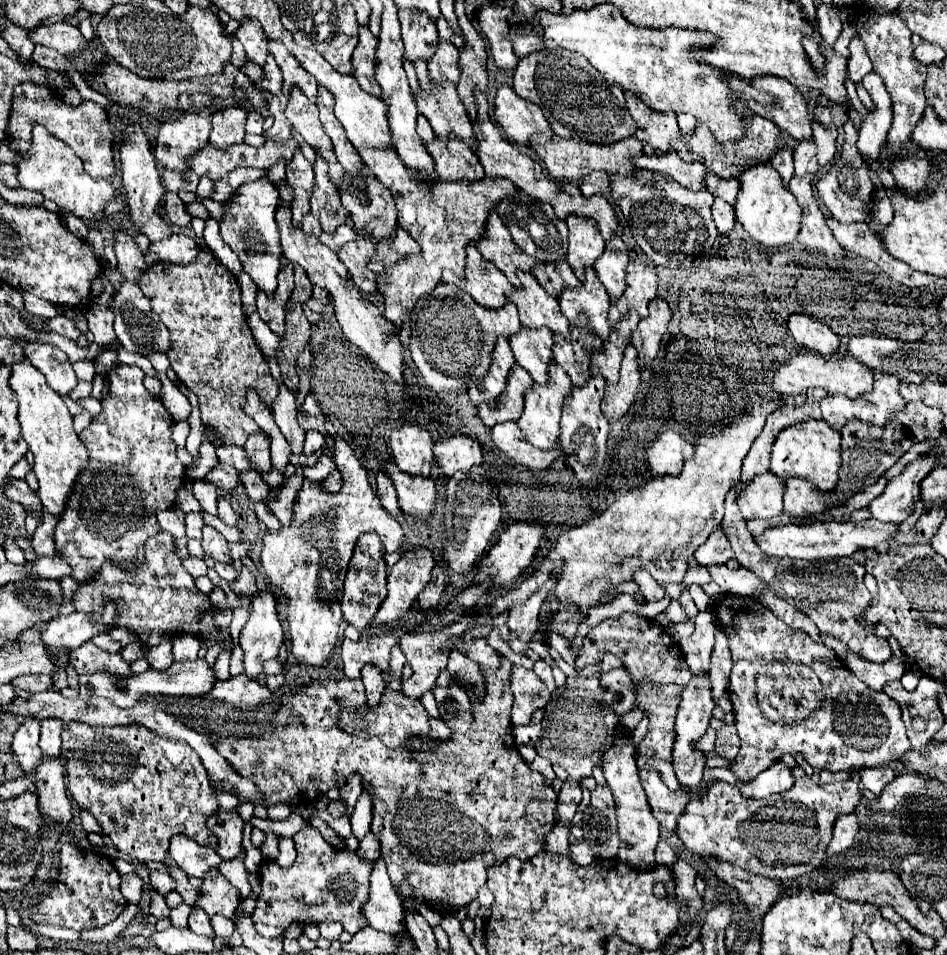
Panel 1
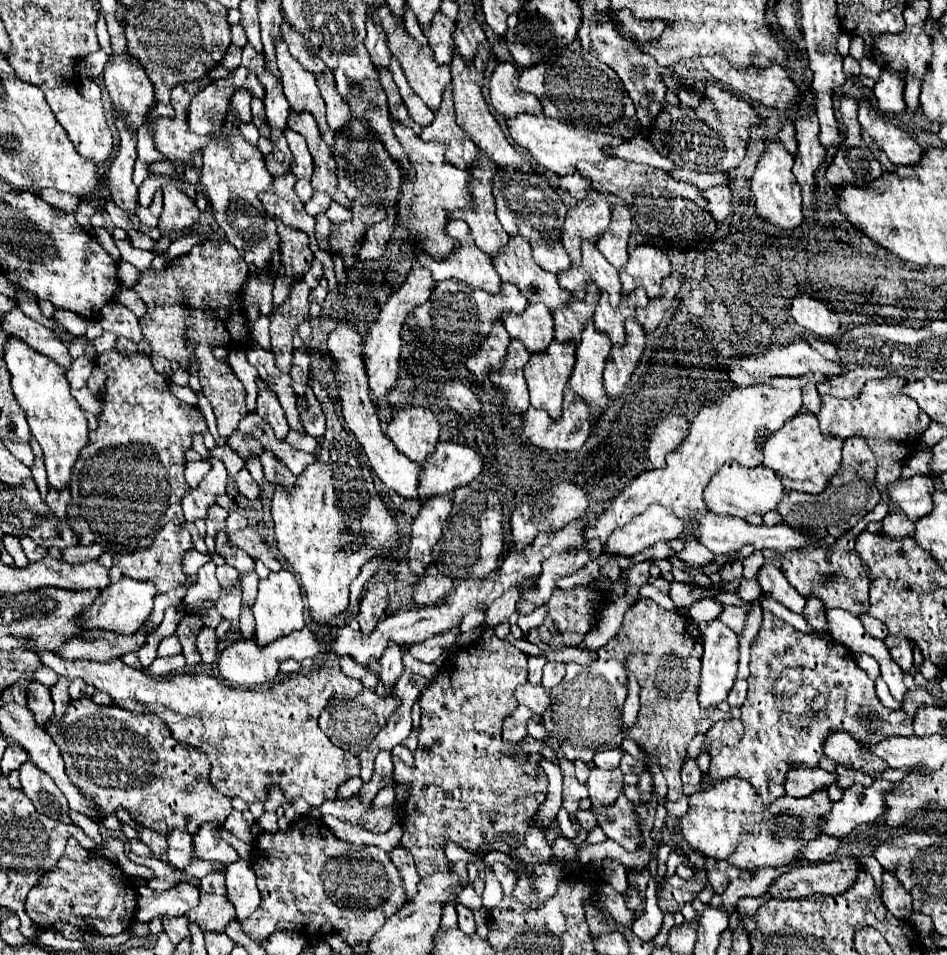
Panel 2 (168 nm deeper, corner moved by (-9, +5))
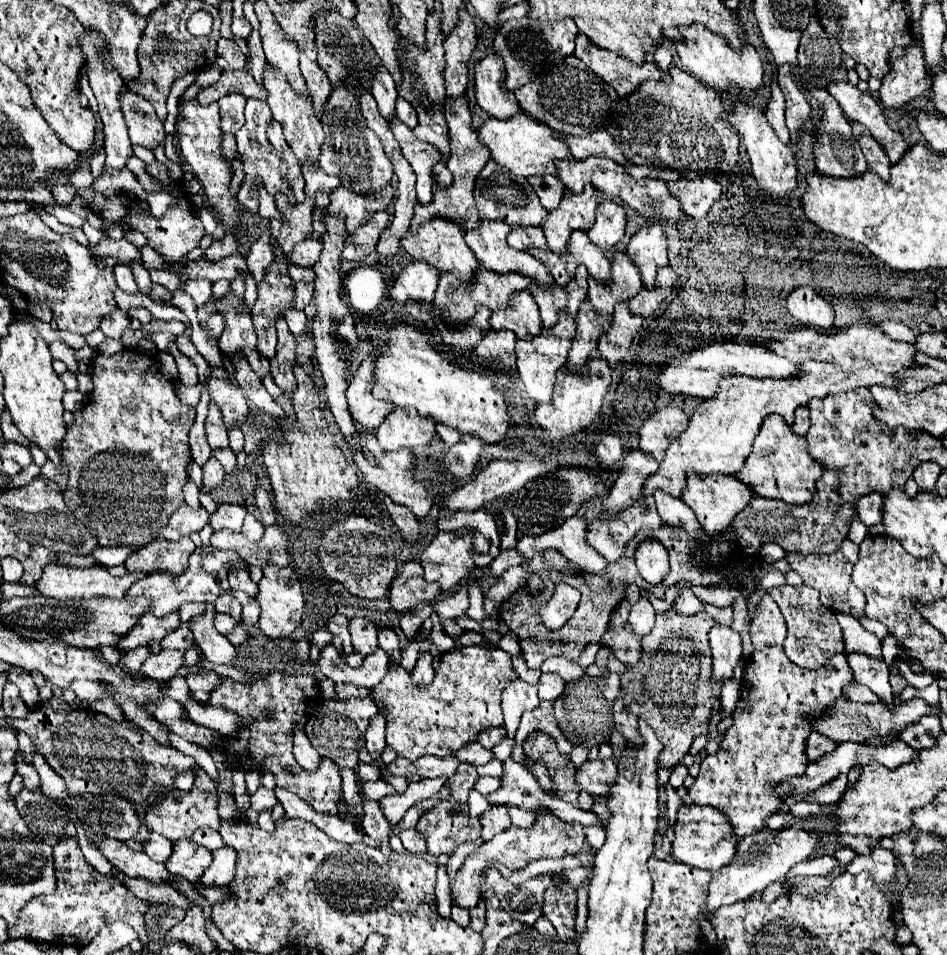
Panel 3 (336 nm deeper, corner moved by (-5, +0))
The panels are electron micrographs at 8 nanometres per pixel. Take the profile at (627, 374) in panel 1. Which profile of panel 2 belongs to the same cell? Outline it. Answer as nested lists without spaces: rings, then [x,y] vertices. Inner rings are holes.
[[[627,319],[625,321],[627,329],[627,341],[623,347],[613,347],[611,355],[607,359],[607,367],[603,371],[603,383],[607,387],[607,395],[611,399],[617,399],[625,385],[629,383],[631,373],[639,365],[639,359],[645,351],[645,331],[639,327],[637,319]]]

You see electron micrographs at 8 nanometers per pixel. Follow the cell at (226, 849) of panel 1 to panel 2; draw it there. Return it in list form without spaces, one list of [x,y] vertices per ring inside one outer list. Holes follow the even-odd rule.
[[[203,823],[193,835],[193,845],[197,859],[217,859],[221,863],[233,863],[239,859],[239,853],[221,837],[221,825]]]

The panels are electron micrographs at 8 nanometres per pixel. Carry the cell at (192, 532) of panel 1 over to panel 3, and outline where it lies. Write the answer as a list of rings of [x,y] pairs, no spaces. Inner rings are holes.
[[[221,504],[211,514],[211,526],[213,526],[213,530],[227,528],[231,532],[241,532],[245,514],[247,514],[245,506],[239,506],[239,504]]]

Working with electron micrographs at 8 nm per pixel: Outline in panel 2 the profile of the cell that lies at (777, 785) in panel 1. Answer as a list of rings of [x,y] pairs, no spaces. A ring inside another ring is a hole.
[[[821,767],[817,769],[795,769],[787,773],[787,783],[783,783],[785,793],[791,797],[811,795],[819,787],[829,787],[837,781],[835,773],[827,773]]]

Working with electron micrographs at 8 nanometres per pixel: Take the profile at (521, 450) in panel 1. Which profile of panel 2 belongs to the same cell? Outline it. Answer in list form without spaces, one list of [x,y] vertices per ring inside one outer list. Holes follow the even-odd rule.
[[[571,395],[565,399],[565,411],[559,421],[551,421],[545,411],[529,407],[529,411],[523,415],[523,431],[521,433],[525,439],[531,441],[531,445],[545,449],[549,453],[561,453],[561,451],[577,451],[589,437],[589,431],[591,431],[589,409],[585,407],[583,401],[579,401],[577,397]]]

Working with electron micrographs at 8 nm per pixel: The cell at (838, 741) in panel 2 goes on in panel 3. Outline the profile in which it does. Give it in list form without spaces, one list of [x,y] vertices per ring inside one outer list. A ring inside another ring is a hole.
[[[811,732],[811,736],[807,736],[807,760],[809,762],[819,760],[819,756],[831,752],[835,746],[837,744],[833,740],[829,740],[827,736],[817,734],[817,732]]]

